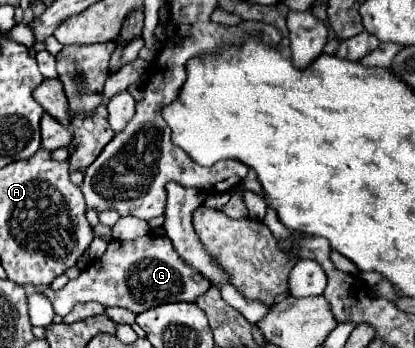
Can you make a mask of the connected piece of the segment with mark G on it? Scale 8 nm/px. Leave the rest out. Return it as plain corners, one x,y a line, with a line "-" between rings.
147,234
137,240
111,240
101,260
91,262
75,280
69,280
65,288
53,292
47,290
47,298
53,302
55,314
67,316
77,302
101,302
103,306
121,306
139,314
147,308
167,302
195,302
209,290
209,280
189,268
175,252
167,236

